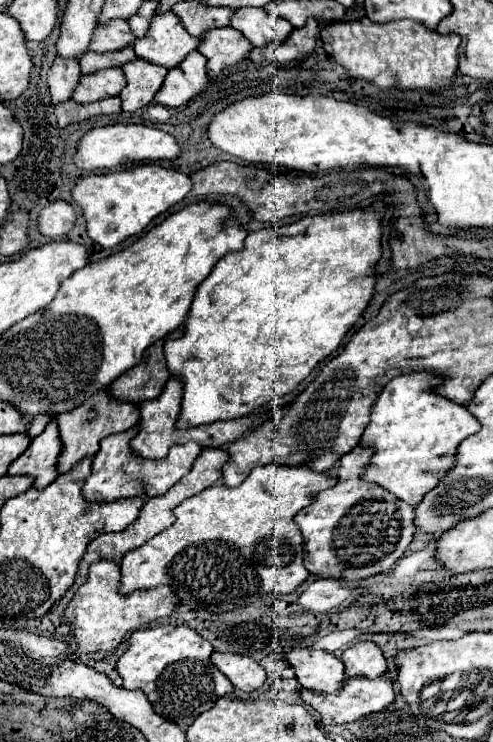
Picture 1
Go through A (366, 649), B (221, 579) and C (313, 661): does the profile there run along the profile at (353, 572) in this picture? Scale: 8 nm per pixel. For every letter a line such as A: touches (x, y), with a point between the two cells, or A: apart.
A: apart
B: touches (300, 530)
C: apart

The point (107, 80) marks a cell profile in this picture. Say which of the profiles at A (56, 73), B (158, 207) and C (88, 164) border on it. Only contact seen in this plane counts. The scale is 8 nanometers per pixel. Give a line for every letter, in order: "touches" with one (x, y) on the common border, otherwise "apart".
A: touches (76, 86)
B: apart
C: apart

